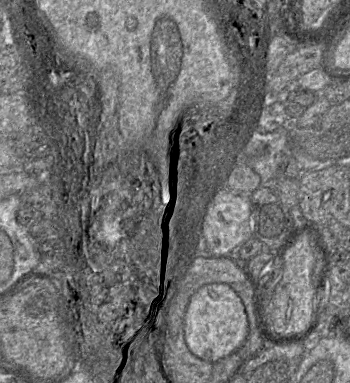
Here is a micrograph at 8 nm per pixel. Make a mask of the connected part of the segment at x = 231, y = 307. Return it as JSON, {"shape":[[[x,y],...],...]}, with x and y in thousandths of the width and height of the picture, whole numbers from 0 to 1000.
{"shape":[[[597,742],[549,775],[526,830],[529,890],[566,935],[617,948],[680,916],[711,875],[711,841],[680,768],[646,742]]]}

